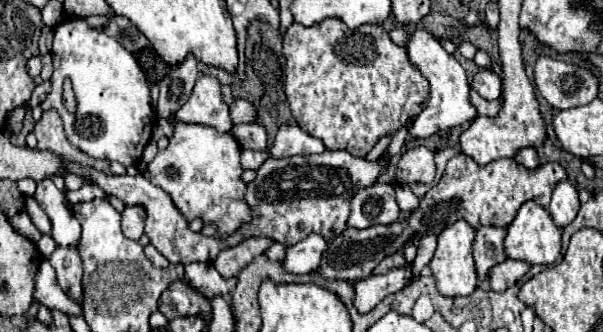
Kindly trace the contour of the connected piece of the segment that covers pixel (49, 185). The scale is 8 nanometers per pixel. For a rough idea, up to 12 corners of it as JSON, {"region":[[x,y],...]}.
{"region":[[50,178],[34,198],[52,222],[58,246],[78,246],[80,222]]}

